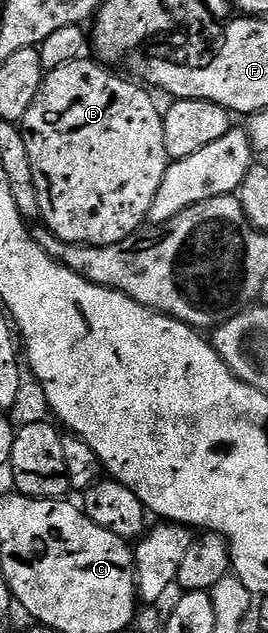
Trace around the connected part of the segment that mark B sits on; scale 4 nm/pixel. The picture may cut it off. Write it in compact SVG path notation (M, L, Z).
M88 57L75 59L70 61L70 65L62 65L45 74L44 83L38 89L34 105L30 105L22 121L22 130L26 137L26 153L30 153L30 169L34 169L34 189L38 193L40 219L43 226L49 227L62 241L79 243L82 247L101 247L121 243L123 239L136 234L145 226L148 210L152 208L154 197L162 185L162 177L166 177L170 160L166 153L166 141L162 141L164 117L161 108L156 108L156 103L152 100L153 92L145 89L139 82L131 83L130 80L115 75L112 72L115 70L109 69L103 62L89 59Z

